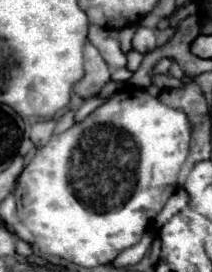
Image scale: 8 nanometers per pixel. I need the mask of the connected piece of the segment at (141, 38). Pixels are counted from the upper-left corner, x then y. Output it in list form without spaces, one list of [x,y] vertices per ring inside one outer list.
[[[139,27],[137,33],[135,33],[135,37],[133,37],[133,49],[139,51],[139,53],[149,53],[155,47],[157,47],[157,43],[155,43],[153,31],[147,29],[147,27]]]

